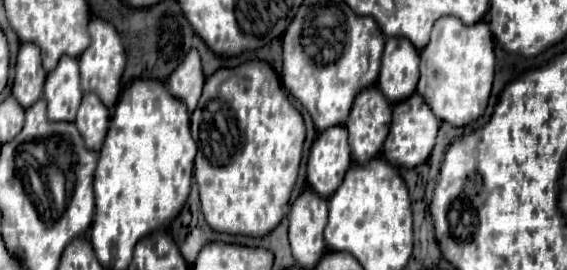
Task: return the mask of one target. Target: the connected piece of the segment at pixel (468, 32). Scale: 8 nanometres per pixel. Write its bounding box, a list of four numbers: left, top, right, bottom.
[417,17,495,125]

